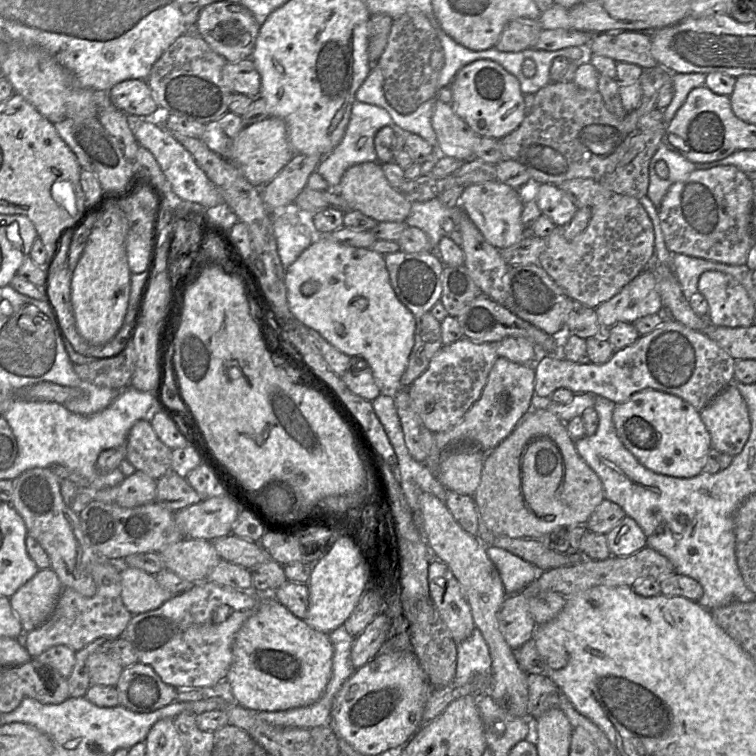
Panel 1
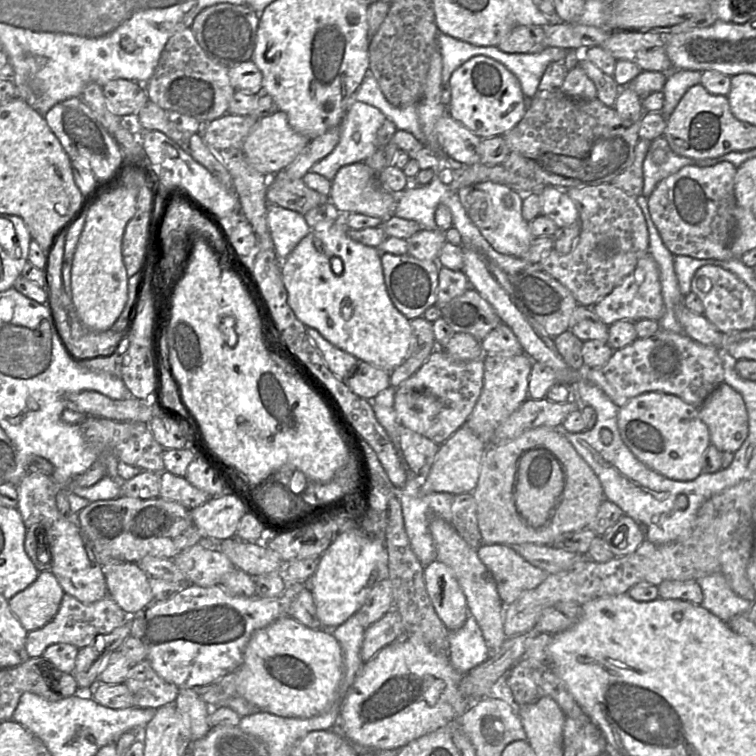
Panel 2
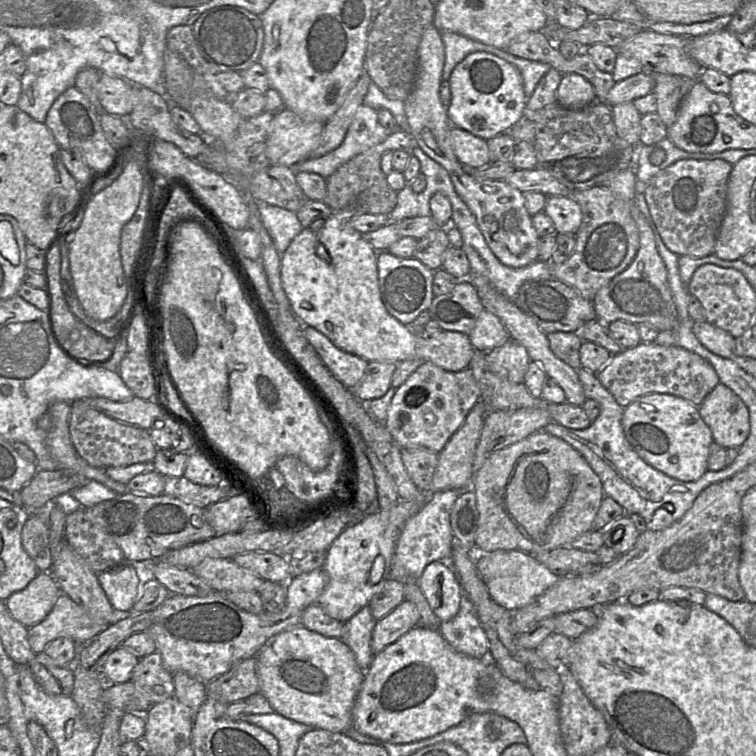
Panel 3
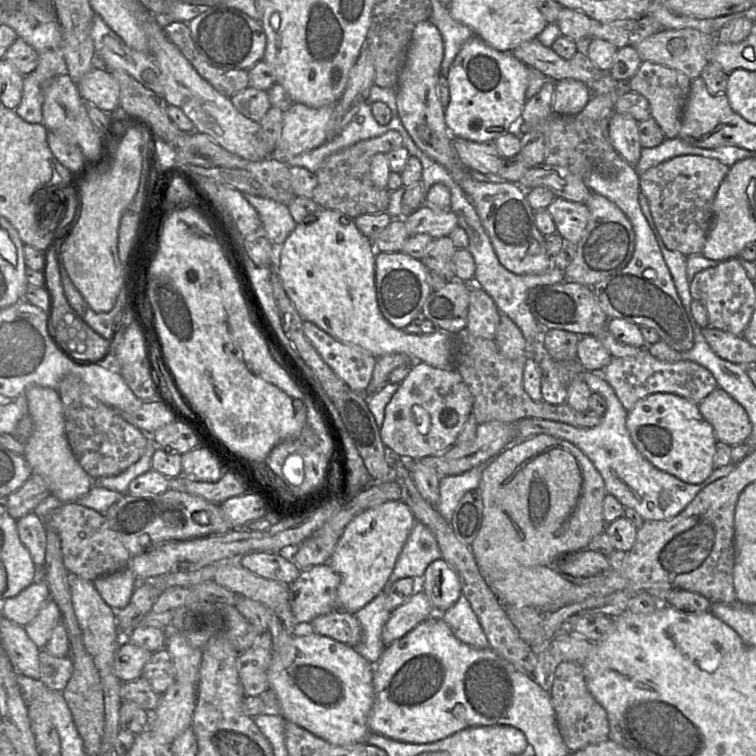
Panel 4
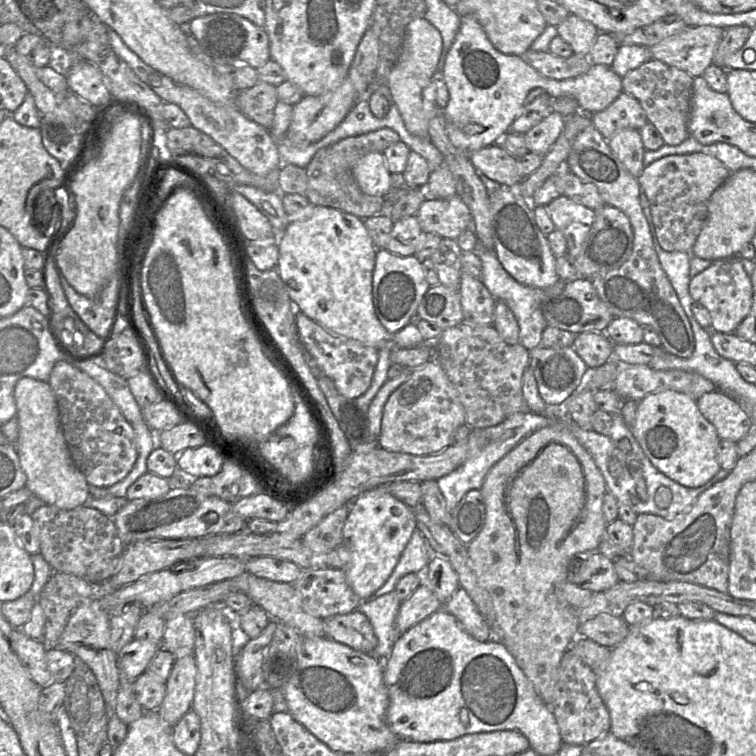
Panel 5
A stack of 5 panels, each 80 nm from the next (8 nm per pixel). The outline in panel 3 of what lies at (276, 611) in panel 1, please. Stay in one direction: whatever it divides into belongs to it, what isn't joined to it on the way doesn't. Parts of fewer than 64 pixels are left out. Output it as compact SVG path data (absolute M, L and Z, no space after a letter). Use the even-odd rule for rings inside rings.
M299 625L271 637L255 657L259 693L266 697L276 713L314 729L334 733L346 732L353 726L352 712L366 670L358 666L353 651L343 640L325 637Z

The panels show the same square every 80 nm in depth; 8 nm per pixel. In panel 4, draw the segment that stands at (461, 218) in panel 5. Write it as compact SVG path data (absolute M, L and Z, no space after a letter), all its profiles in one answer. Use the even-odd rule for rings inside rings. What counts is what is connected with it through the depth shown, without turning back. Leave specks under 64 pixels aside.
M427 203L404 217L409 235L428 234L433 239L449 236L458 227L456 214L451 210L439 210Z

